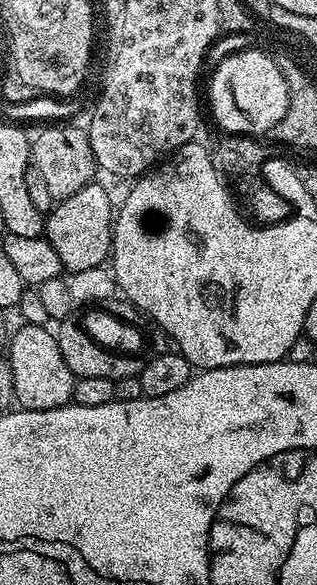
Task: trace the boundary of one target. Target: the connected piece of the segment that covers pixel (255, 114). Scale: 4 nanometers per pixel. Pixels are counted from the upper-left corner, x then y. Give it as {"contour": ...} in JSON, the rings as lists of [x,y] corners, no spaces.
{"contour":[[[257,49],[223,58],[209,81],[209,109],[218,127],[229,135],[268,134],[287,115],[288,102],[287,79],[283,79],[276,60]]]}

